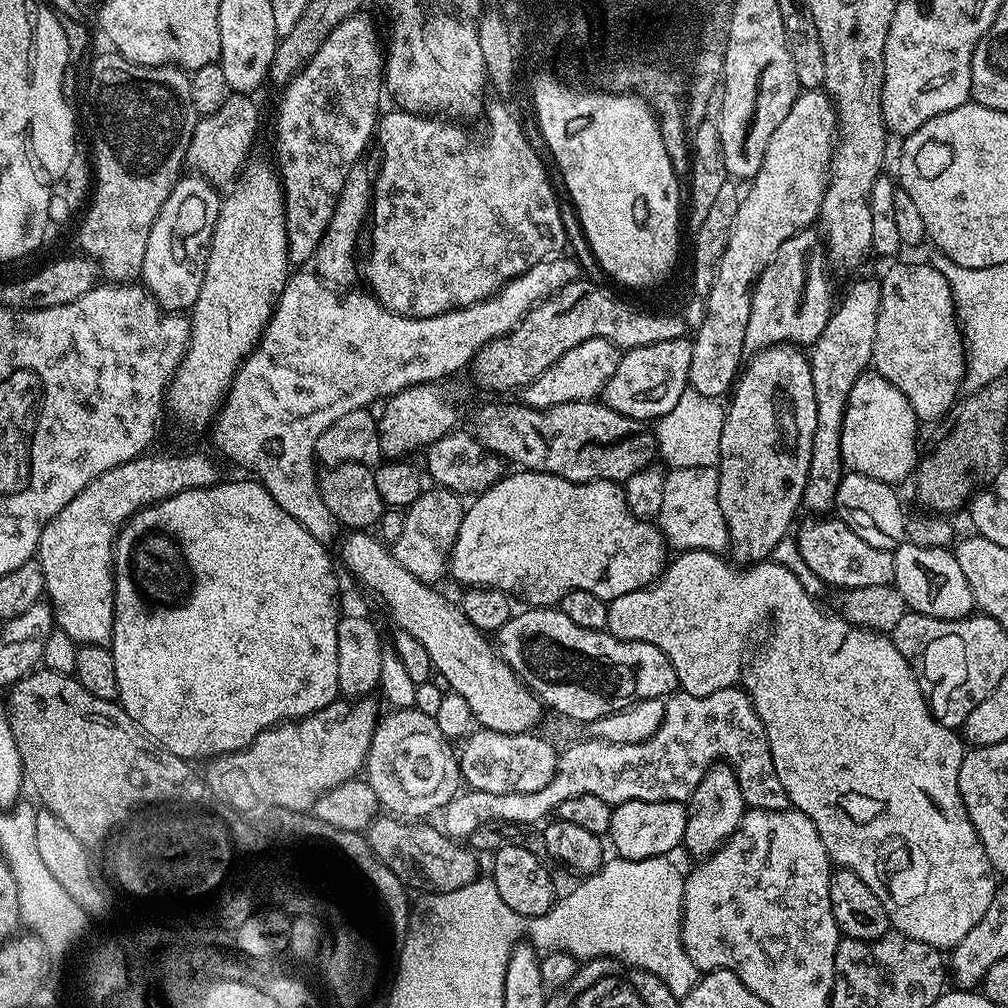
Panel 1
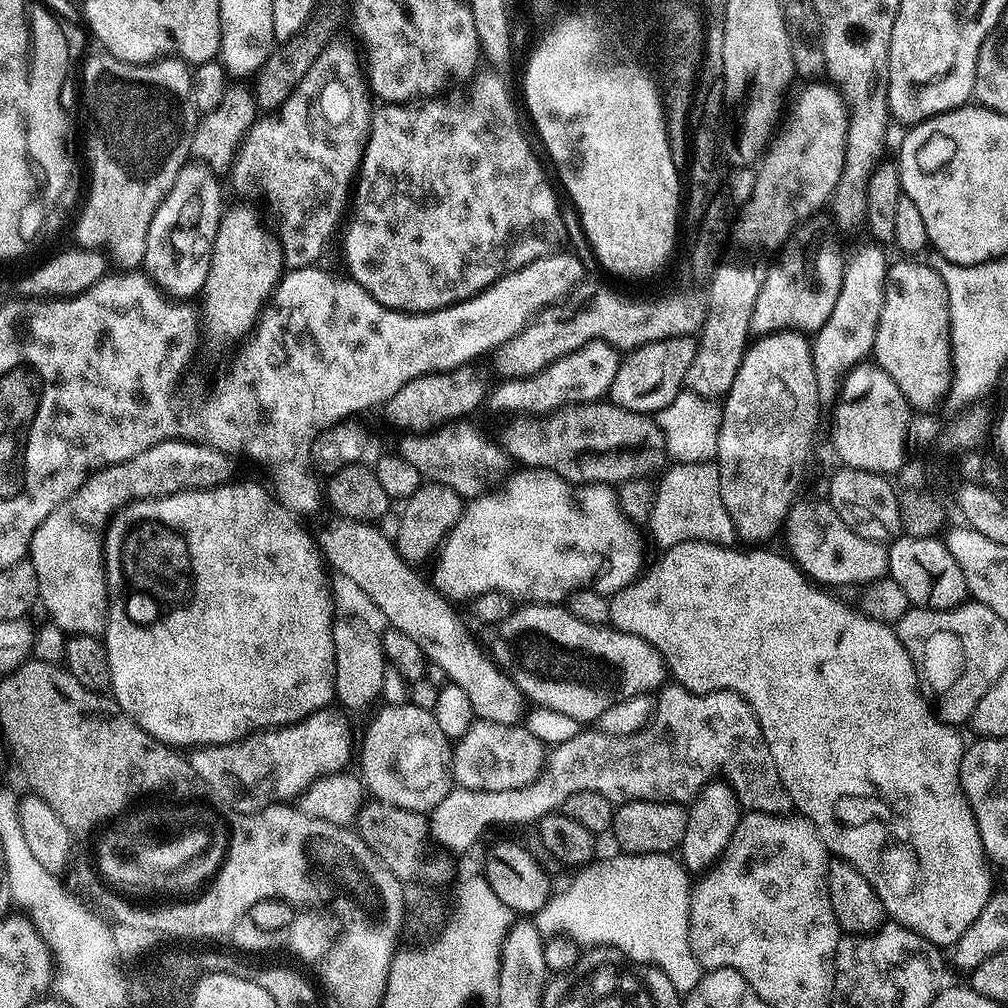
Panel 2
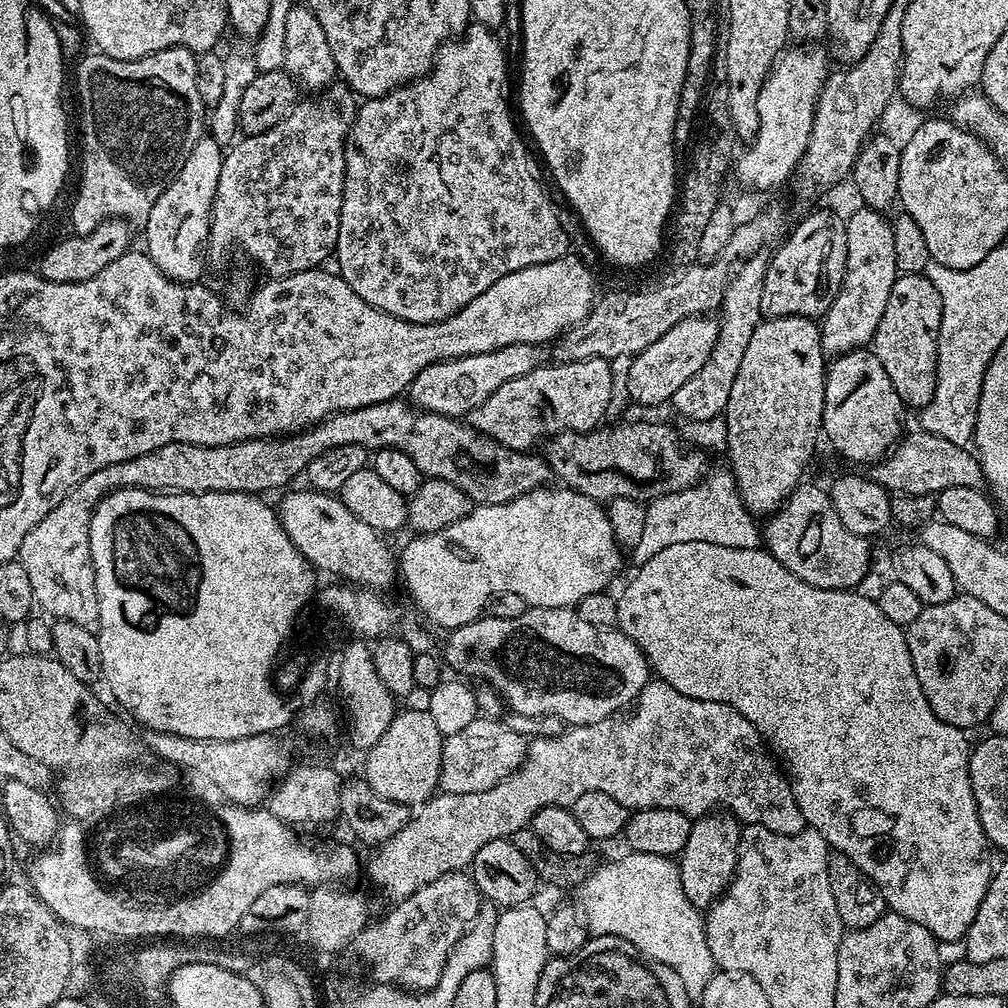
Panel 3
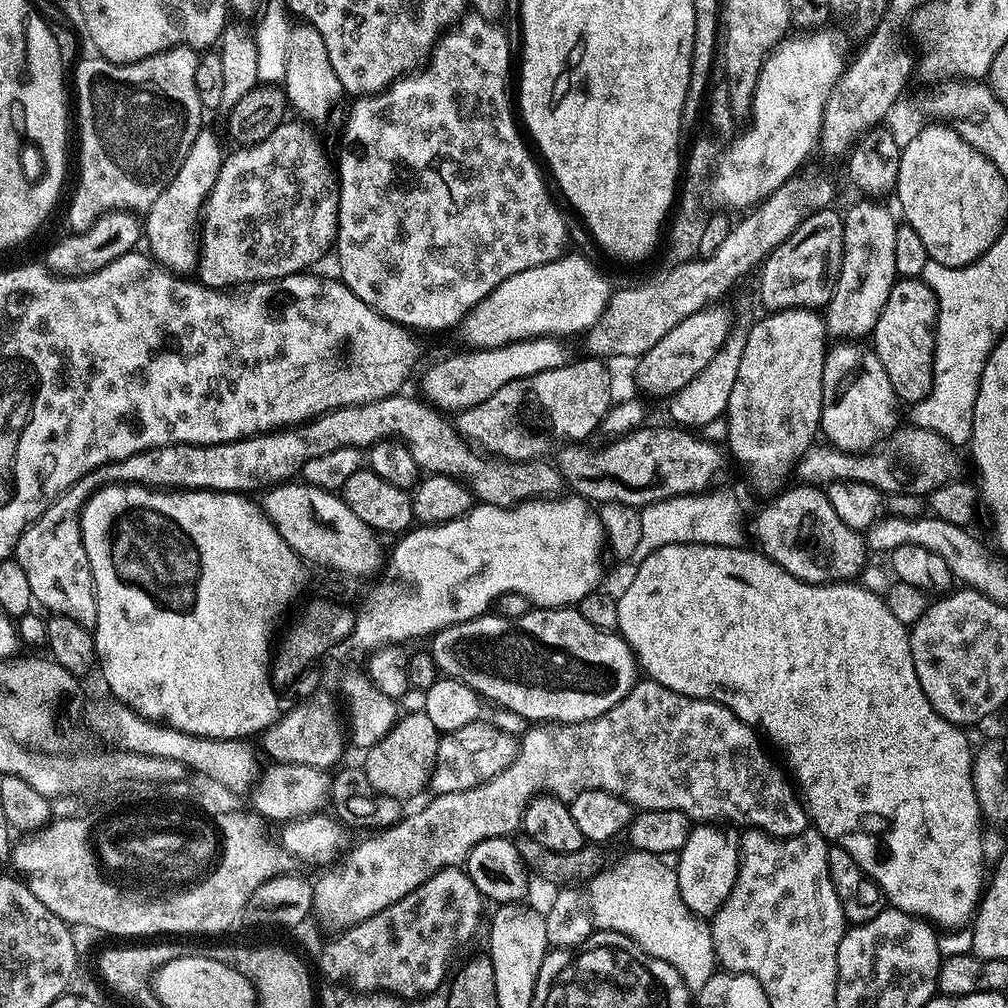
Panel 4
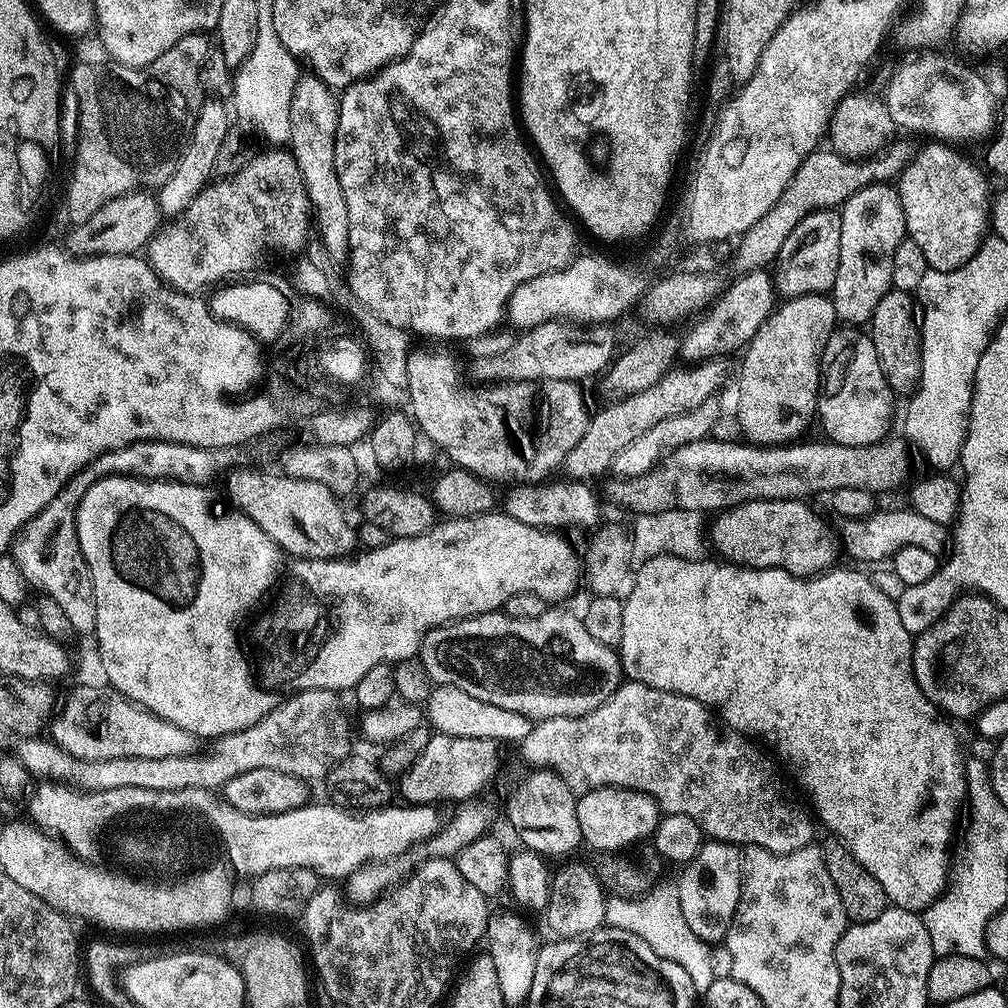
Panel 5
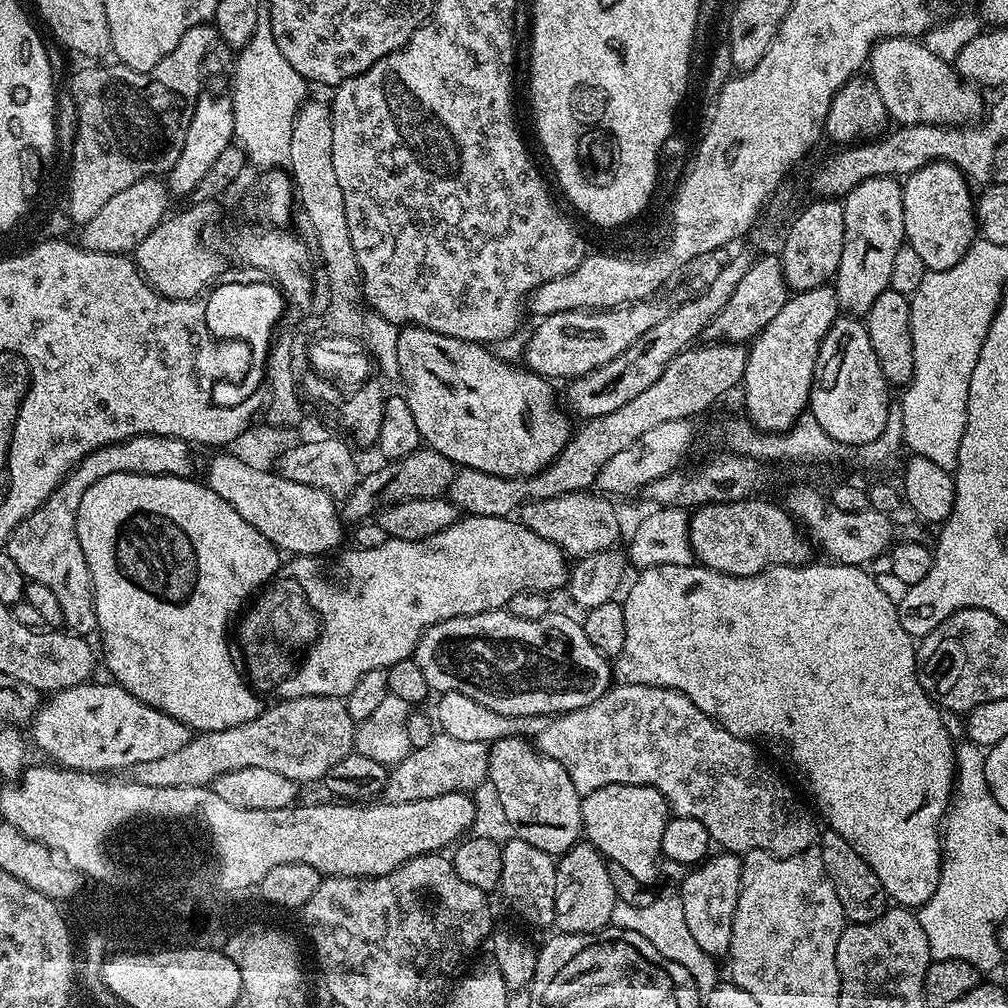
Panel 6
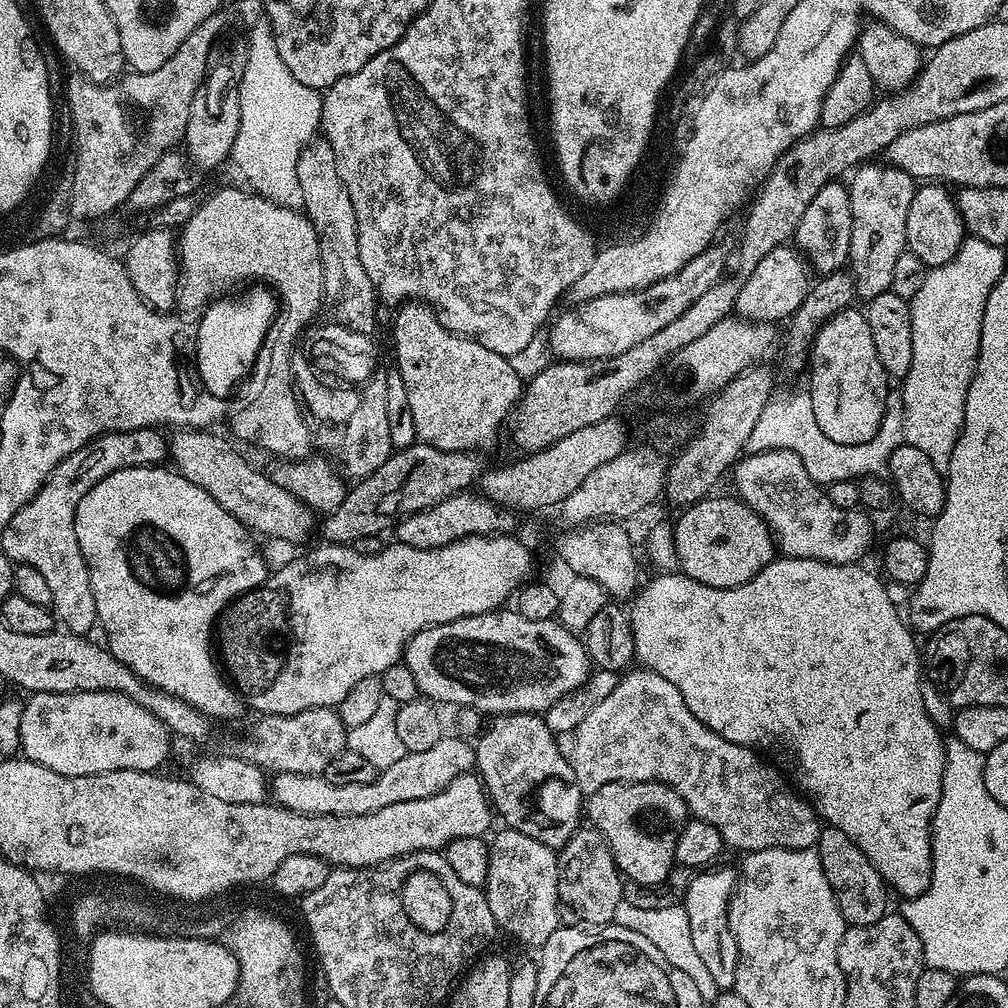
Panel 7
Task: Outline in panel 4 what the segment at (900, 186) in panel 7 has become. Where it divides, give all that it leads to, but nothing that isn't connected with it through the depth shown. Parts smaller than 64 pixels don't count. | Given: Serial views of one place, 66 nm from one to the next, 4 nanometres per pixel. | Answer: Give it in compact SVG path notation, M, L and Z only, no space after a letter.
M860 198L864 200L860 200L856 205L853 206L849 212L845 211L843 213L844 217L844 253L842 254L842 266L840 267L840 273L838 274L838 282L834 286L834 294L830 298L830 302L828 303L826 311L823 313L823 318L825 324L828 326L829 333L833 337L843 338L848 342L856 342L861 338L871 337L872 331L874 330L874 326L878 322L878 318L882 314L882 306L886 306L886 298L890 298L890 290L896 285L897 275L896 275L896 267L894 266L894 238L896 237L896 229L898 227L897 217L894 215L892 217L892 212L890 209L884 205L884 202L881 202L876 198Z

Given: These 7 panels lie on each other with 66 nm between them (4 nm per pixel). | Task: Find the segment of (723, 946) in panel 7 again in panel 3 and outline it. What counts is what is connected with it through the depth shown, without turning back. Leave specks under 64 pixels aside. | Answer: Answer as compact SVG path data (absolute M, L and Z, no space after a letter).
M720 810L692 820L690 838L686 838L686 846L680 852L678 867L682 890L686 890L686 898L690 898L695 908L711 908L713 902L728 889L728 883L736 873L736 851L740 845L741 827L735 816Z

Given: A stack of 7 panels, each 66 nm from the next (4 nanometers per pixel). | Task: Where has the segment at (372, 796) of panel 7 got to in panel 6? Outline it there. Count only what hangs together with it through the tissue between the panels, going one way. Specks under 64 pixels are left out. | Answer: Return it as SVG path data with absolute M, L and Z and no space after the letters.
M435 734L430 742L421 748L412 748L406 758L402 758L388 774L388 781L384 787L382 796L387 803L405 804L406 802L418 802L426 798L438 798L442 794L451 792L471 793L472 788L482 785L488 778L488 749L489 745L483 739L476 741L462 741L443 734Z

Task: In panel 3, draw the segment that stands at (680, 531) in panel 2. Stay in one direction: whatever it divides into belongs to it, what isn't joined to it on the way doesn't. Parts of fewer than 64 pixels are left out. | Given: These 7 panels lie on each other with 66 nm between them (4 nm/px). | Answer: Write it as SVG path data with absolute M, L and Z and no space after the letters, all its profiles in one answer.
M711 469L703 480L686 490L662 495L646 506L646 523L638 546L631 549L633 565L650 562L655 554L681 542L711 542L732 549L756 549L763 545L763 533L757 521L741 502L736 480L729 469Z

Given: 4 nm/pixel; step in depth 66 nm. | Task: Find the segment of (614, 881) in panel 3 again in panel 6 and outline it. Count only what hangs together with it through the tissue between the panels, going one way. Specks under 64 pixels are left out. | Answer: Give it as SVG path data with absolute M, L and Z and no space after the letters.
M657 895L646 906L630 906L618 902L612 910L612 924L642 934L642 938L649 940L658 950L658 954L662 954L662 958L670 958L678 962L678 966L686 969L702 994L713 992L716 988L718 977L716 977L716 968L712 965L715 964L713 957L708 956L706 950L702 950L702 946L698 946L698 942L694 942L693 936L690 935L690 929L686 926L686 914L682 914L679 895Z

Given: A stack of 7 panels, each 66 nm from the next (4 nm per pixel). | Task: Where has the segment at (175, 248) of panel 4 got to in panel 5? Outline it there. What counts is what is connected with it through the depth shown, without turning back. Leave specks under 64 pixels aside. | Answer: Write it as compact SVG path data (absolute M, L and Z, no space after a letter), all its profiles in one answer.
M208 98L200 105L200 113L194 122L192 136L188 139L178 166L174 170L174 174L170 174L168 181L160 185L158 189L158 203L161 213L165 217L180 216L190 206L190 202L194 198L198 198L200 191L207 188L213 179L218 149L221 148L222 138L225 138L230 132L228 112L230 116L229 105L223 99Z

